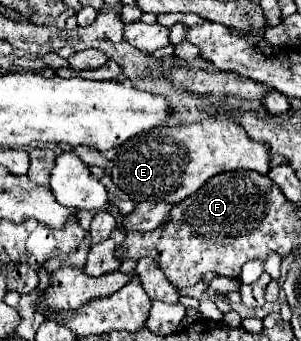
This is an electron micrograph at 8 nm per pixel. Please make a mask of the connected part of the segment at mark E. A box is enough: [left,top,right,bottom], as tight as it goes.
[111,118,269,204]

